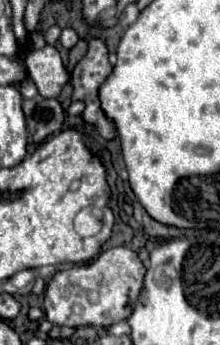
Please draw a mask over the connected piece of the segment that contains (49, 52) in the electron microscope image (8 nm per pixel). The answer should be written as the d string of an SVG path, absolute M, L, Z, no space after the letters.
M45 45L43 49L33 49L27 55L25 65L41 97L59 97L69 75L55 47Z

